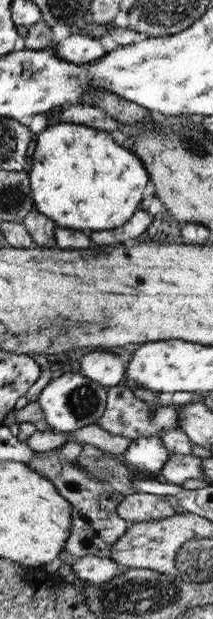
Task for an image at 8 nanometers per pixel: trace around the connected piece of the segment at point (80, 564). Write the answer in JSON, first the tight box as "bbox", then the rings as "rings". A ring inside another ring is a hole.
{"bbox":[56,549,128,585],"rings":[[[61,549],[56,557],[71,567],[71,571],[73,571],[79,583],[89,581],[98,585],[128,569],[117,565],[117,563],[113,562],[109,557],[93,555],[72,557],[68,552],[65,552],[64,549]]]}

